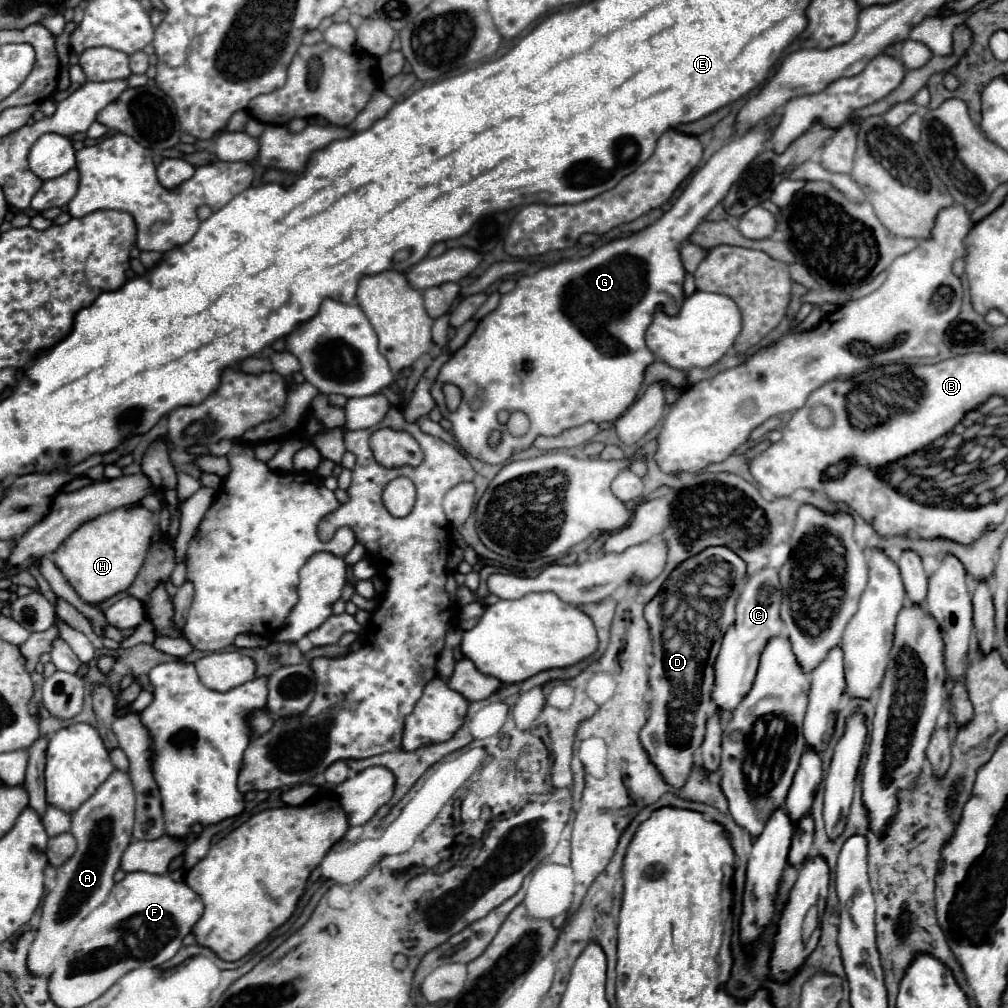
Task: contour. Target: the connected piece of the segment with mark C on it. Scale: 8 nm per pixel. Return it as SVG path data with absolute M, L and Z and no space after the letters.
M762 569L756 575L752 575L744 587L744 591L738 597L736 603L736 619L728 627L720 653L714 661L714 687L712 687L712 701L720 709L720 713L732 713L740 699L748 695L752 689L756 669L760 655L768 641L772 637L778 637L782 631L782 621L780 621L780 599L782 599L782 587L778 581L778 573L774 569Z

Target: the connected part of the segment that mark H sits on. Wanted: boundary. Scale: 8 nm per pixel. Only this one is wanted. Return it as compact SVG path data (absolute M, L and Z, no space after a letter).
M142 505L120 507L82 523L56 551L54 563L84 603L96 605L132 585L154 535L154 517Z

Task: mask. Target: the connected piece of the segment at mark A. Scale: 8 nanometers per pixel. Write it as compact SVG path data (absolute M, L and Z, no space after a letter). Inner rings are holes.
M114 771L96 793L72 813L72 835L78 841L76 853L58 867L58 887L52 889L42 907L42 921L38 935L28 953L28 969L34 975L48 975L52 961L72 939L80 921L100 907L114 887L114 873L126 847L132 843L136 795L132 779L124 771ZM96 821L96 823L94 823Z

